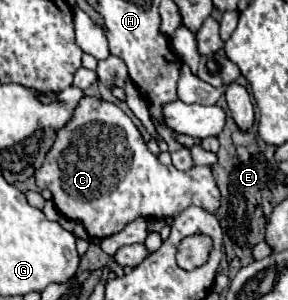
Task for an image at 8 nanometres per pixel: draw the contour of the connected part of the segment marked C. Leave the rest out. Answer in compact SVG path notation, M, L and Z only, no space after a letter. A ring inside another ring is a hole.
M82 97L70 121L56 131L44 163L34 171L36 185L52 193L56 209L68 219L80 219L92 237L104 239L120 233L138 217L168 219L190 205L208 213L220 207L220 191L212 169L194 165L188 171L162 165L146 147L138 127L114 103L98 97Z

